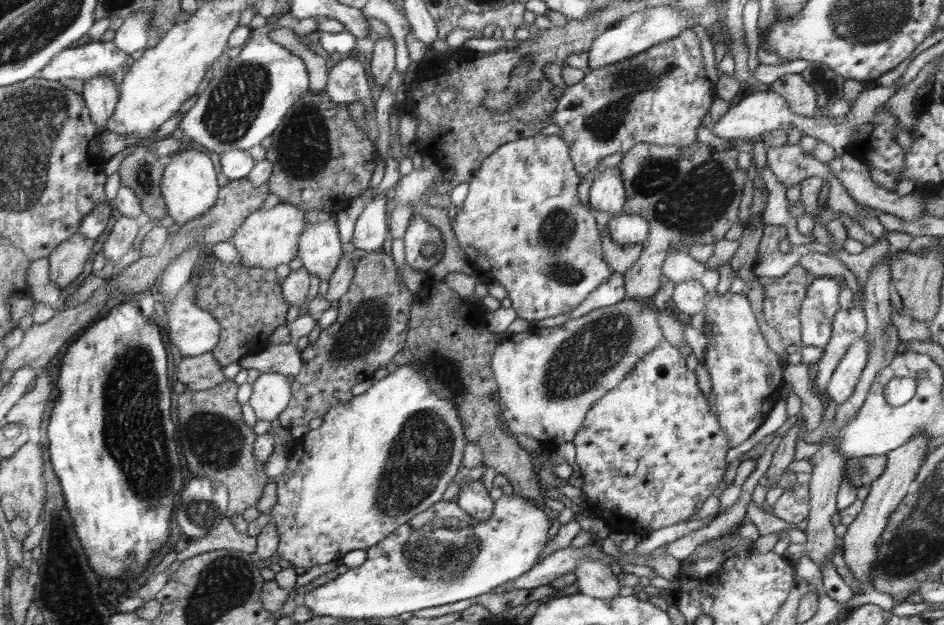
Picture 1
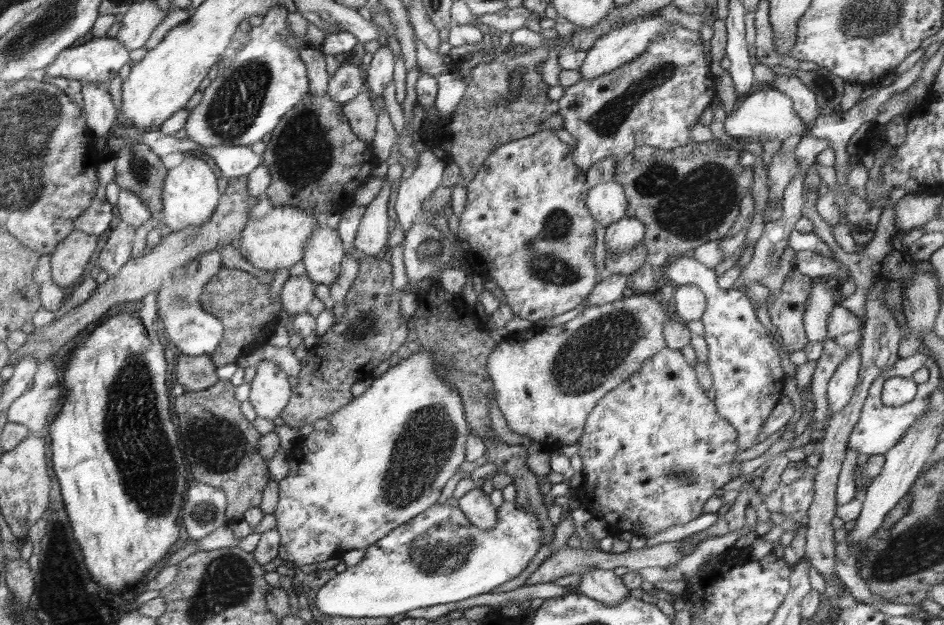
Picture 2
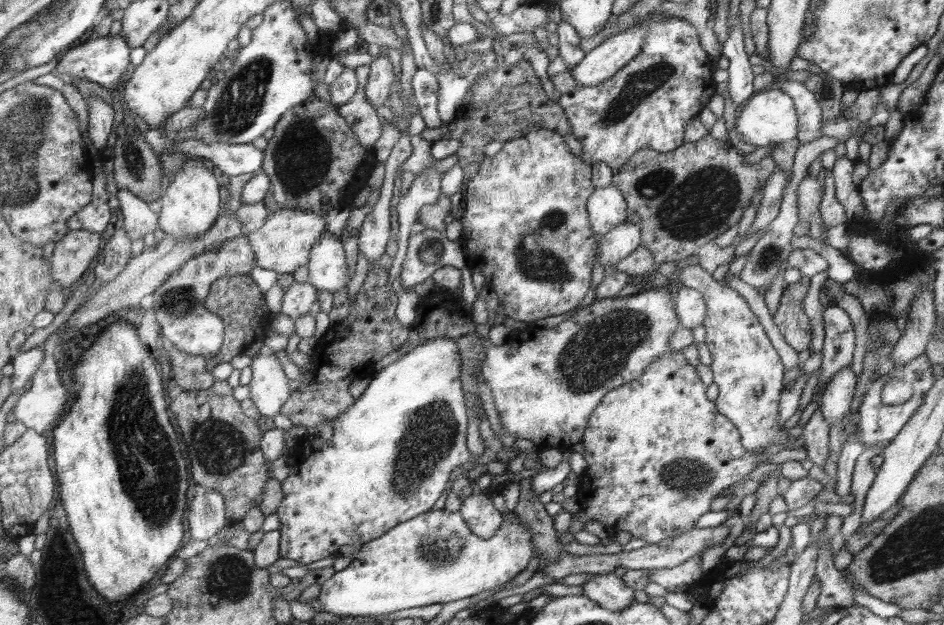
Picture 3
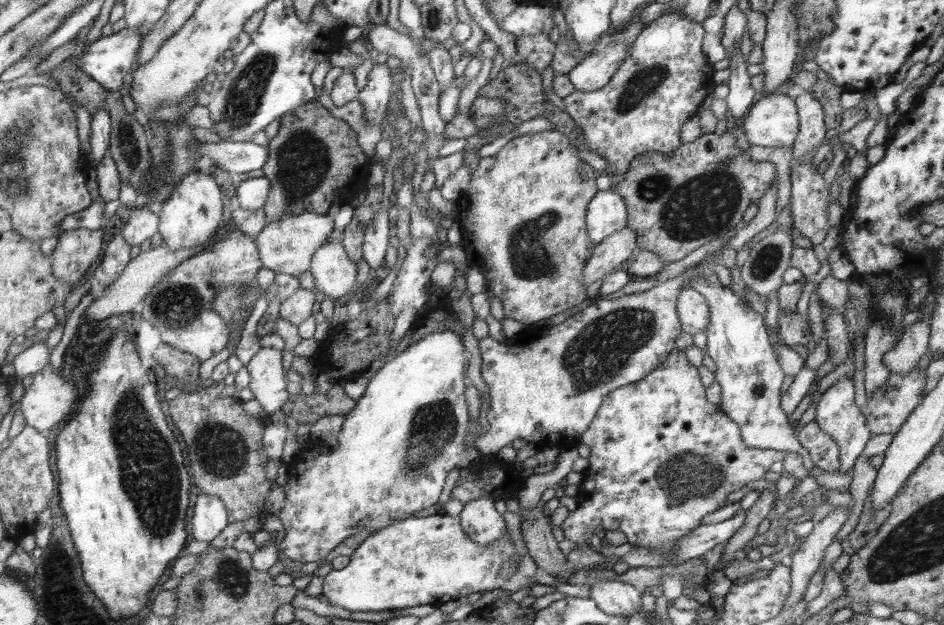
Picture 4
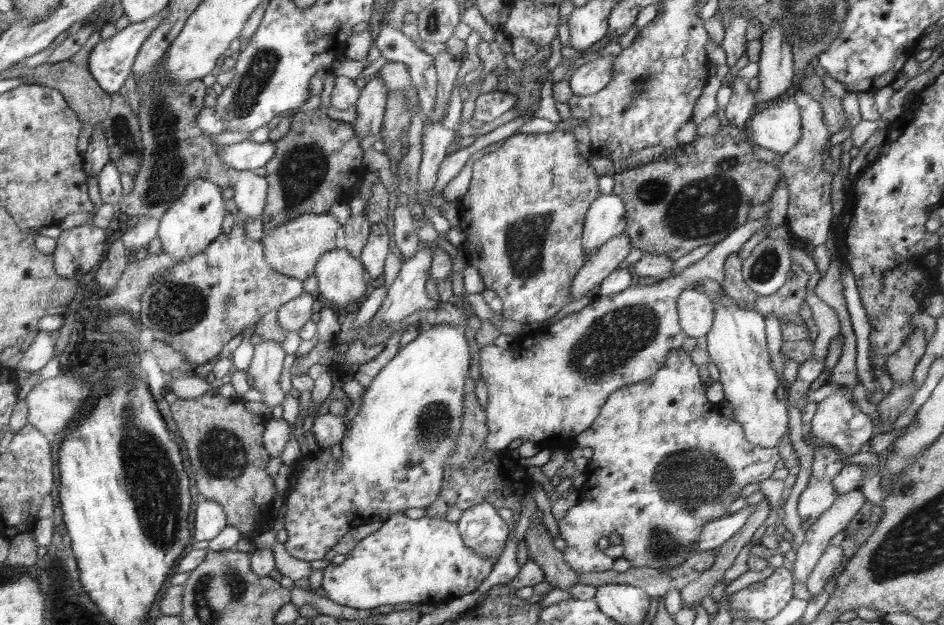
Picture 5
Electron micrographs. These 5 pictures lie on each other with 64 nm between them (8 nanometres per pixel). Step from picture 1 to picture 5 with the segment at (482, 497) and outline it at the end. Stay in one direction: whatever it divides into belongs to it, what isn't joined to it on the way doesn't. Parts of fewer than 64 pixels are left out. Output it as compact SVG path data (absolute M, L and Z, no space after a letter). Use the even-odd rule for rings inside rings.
M490 502L463 510L457 526L466 545L482 558L499 556L509 540L509 522L498 515L497 507Z

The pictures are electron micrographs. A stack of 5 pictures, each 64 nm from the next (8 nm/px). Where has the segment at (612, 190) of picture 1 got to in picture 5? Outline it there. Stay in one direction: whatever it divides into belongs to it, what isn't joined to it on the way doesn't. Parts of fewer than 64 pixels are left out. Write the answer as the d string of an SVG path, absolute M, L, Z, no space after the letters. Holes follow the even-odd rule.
M602 194L585 215L584 238L587 258L628 228L627 211L621 196Z

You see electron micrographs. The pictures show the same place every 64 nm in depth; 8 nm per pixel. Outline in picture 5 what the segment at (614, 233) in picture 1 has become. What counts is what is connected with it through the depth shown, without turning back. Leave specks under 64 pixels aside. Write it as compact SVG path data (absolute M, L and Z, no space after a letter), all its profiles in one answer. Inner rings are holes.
M625 233L612 238L601 249L594 251L577 274L571 300L579 301L596 286L601 285L611 273L614 273L614 270L626 265L627 258L632 252L633 240Z

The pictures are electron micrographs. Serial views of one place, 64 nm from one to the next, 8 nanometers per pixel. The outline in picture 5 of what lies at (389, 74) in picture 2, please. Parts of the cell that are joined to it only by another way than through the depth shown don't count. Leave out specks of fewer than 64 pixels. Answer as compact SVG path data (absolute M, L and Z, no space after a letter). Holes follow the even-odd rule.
M378 71L374 79L361 89L361 94L355 104L357 113L352 125L359 138L377 136L382 130L386 94L388 94L388 89Z

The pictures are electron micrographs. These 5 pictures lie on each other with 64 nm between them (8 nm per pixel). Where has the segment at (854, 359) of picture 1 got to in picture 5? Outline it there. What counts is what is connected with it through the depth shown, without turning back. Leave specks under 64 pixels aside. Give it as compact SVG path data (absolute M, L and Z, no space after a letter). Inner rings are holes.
M843 386L843 390L835 392L832 396L817 403L817 411L809 423L812 434L816 438L821 438L824 442L838 446L846 455L858 453L860 447L876 434L872 419L860 411L858 405L854 404L851 398L852 388Z

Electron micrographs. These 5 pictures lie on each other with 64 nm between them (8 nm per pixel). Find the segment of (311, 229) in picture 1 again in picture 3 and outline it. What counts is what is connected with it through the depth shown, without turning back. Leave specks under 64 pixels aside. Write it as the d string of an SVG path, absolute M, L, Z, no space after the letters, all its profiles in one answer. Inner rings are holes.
M327 231L309 254L308 282L317 290L338 292L350 283L348 259L340 238Z

